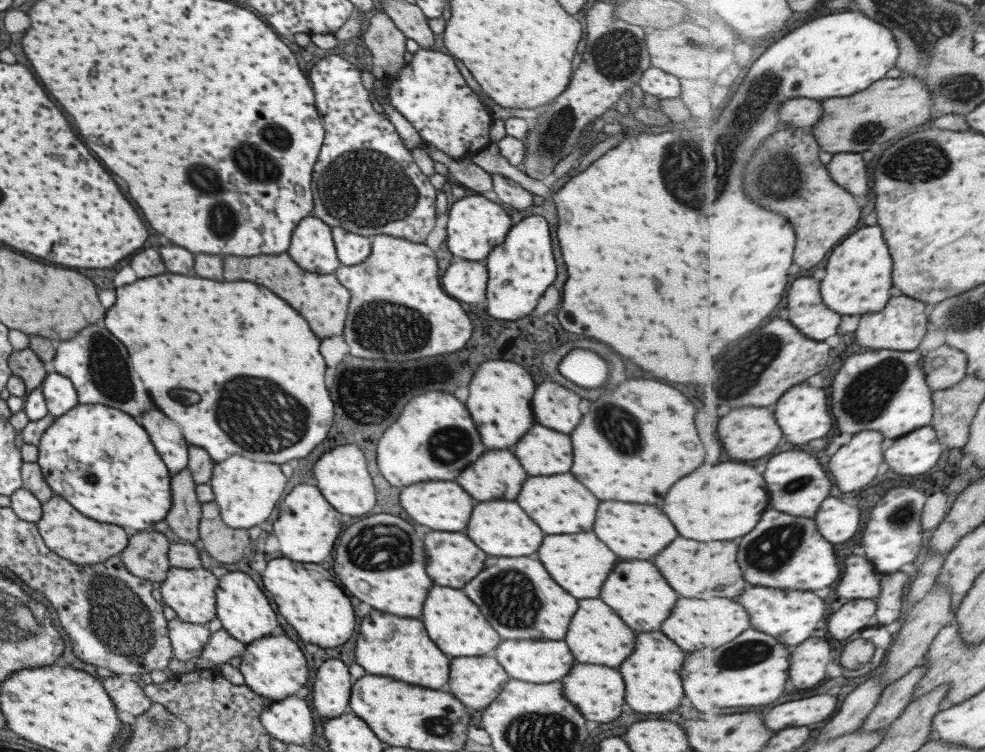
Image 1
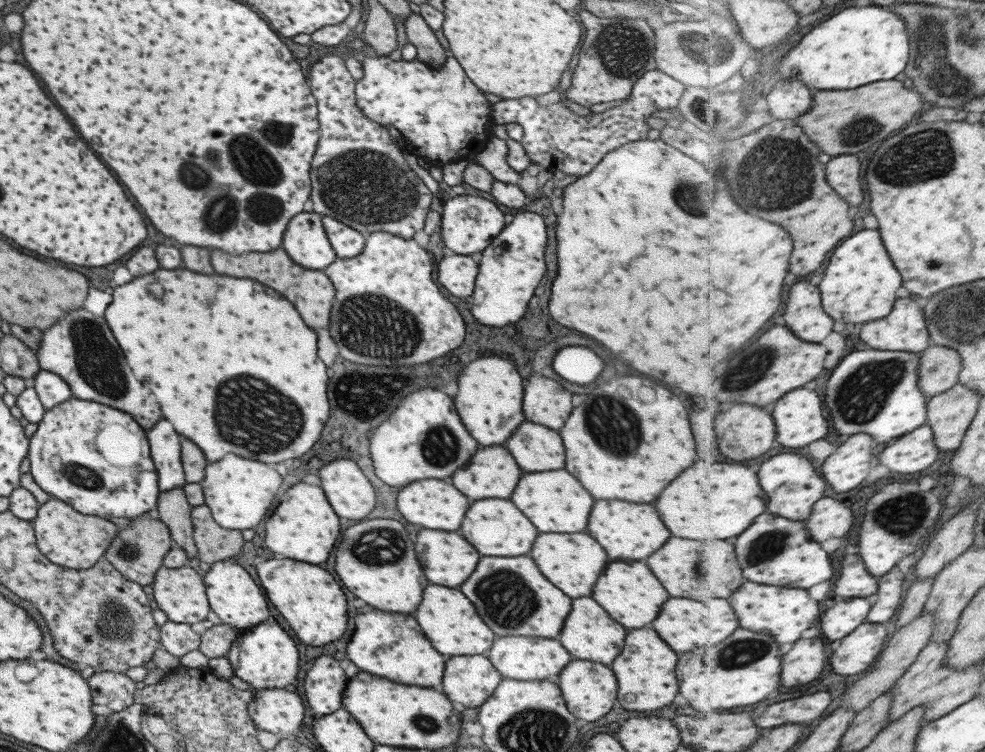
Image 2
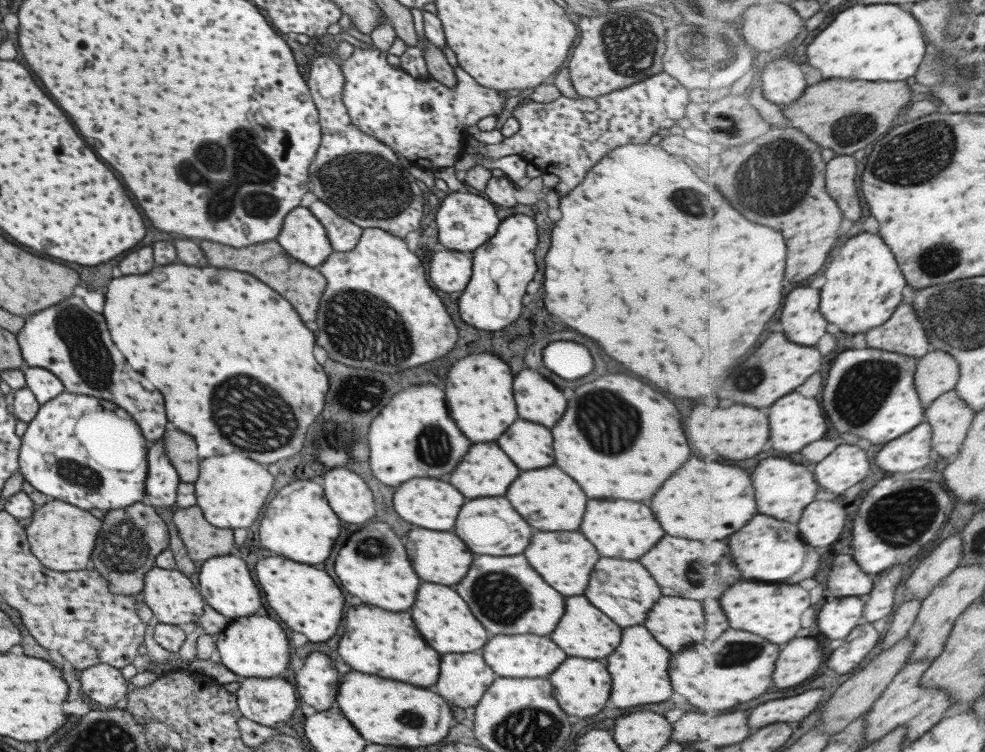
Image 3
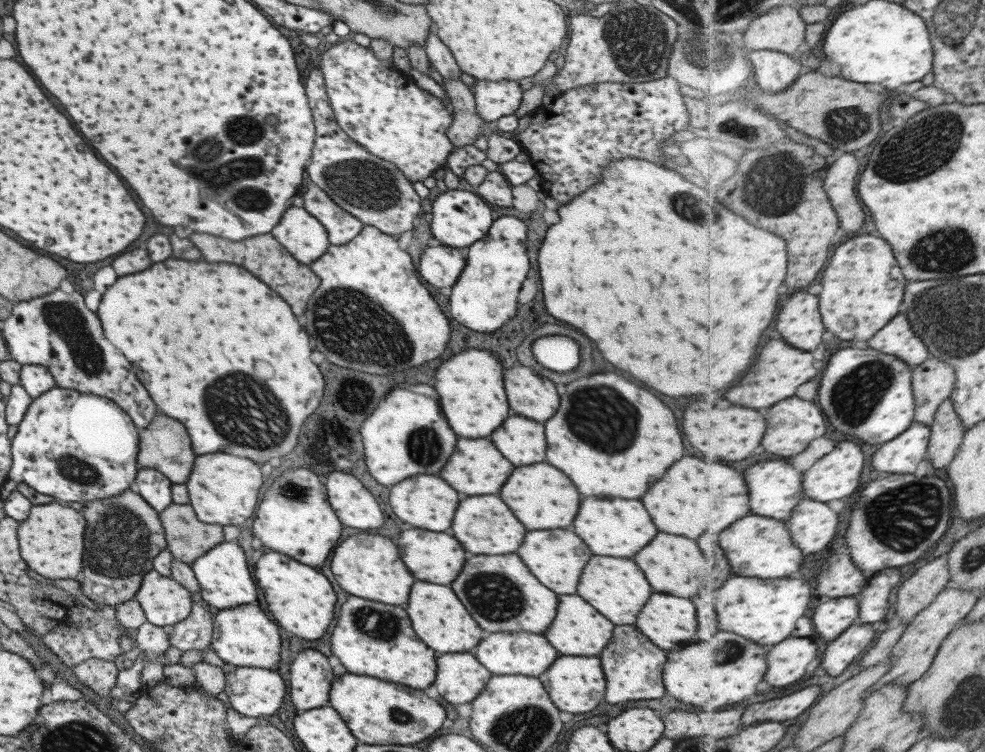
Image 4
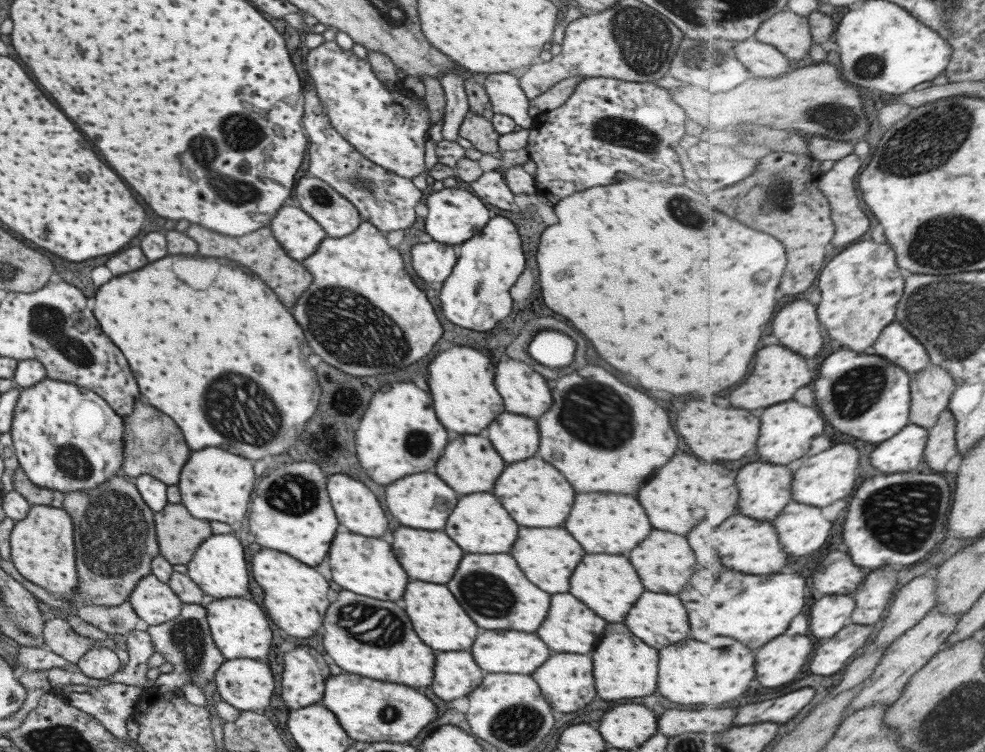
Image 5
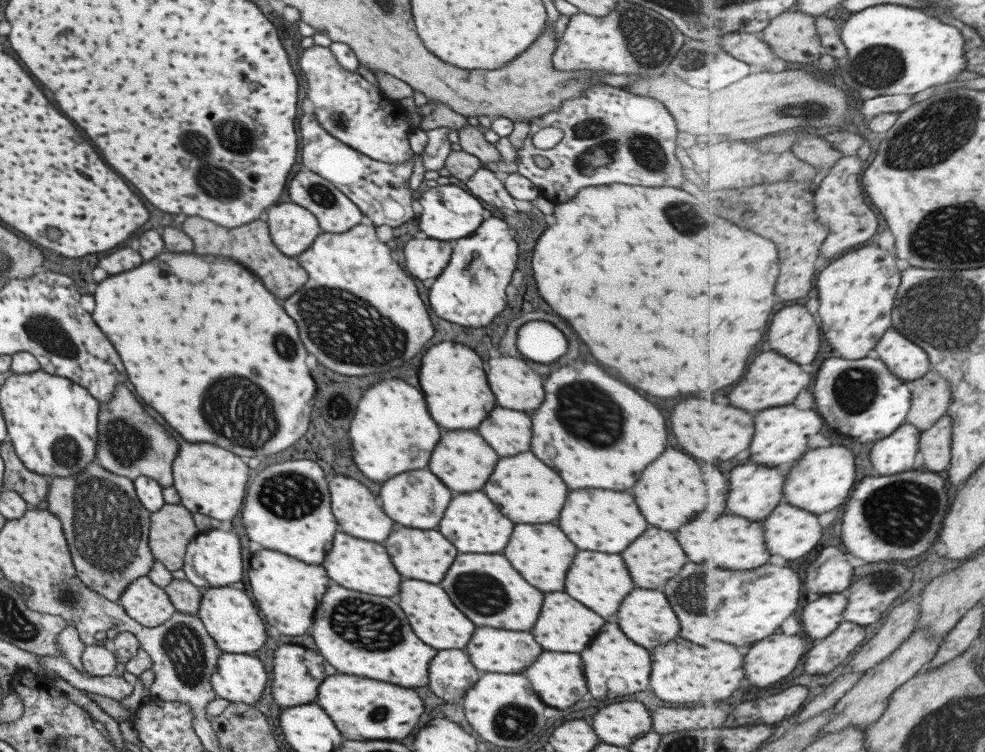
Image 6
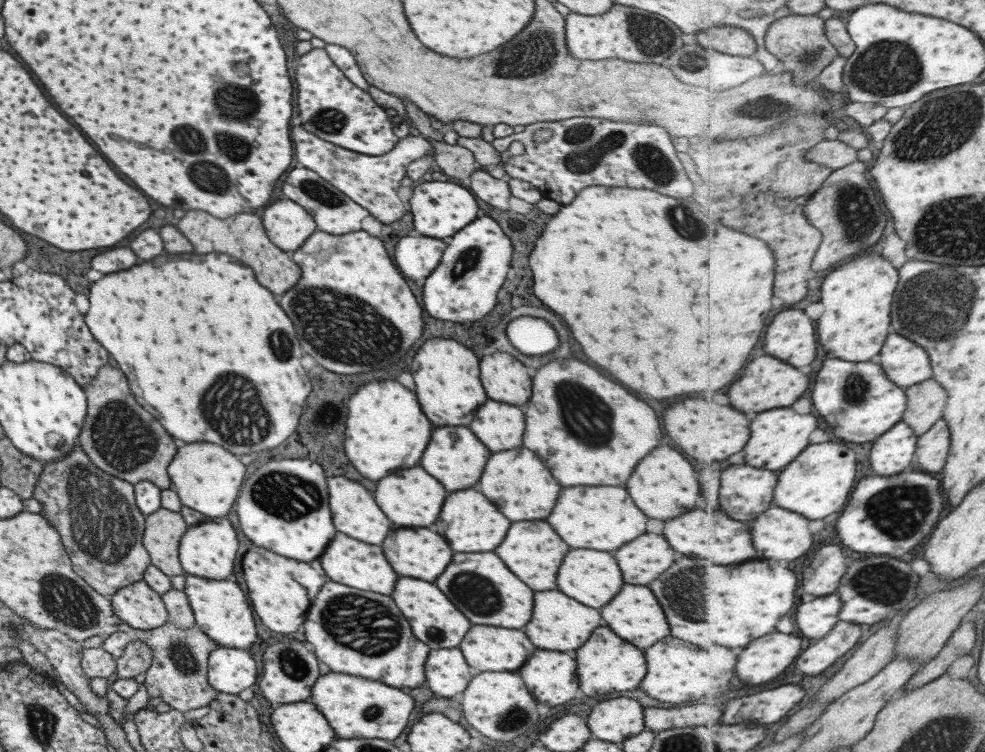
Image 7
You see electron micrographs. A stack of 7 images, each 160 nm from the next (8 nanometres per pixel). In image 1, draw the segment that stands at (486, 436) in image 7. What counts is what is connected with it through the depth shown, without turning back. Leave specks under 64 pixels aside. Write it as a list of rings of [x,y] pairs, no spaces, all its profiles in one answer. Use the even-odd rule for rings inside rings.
[[[535,424],[515,444],[515,456],[529,476],[561,474],[571,468],[569,436]]]

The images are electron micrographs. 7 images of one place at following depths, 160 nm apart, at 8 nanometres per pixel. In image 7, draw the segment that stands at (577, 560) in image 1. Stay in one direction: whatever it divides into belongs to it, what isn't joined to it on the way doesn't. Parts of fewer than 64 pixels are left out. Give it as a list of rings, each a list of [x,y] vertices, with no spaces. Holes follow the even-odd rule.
[[[513,522],[497,546],[495,554],[505,562],[505,566],[531,590],[553,590],[555,588],[555,574],[565,556],[567,546],[565,542],[551,530],[547,522]]]

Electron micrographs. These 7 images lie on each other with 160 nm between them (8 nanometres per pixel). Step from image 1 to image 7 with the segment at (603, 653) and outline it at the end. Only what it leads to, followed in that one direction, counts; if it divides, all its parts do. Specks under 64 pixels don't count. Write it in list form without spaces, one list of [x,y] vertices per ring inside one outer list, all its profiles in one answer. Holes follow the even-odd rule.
[[[547,590],[533,594],[533,616],[525,626],[525,634],[537,648],[569,652],[577,650],[597,626],[601,626],[601,616],[597,610],[579,604],[557,590]]]

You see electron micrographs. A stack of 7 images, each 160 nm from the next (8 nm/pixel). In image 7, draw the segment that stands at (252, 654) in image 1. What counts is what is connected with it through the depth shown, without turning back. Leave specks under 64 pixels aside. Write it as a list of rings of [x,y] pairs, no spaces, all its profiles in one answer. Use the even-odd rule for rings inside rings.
[[[188,573],[185,575],[185,585],[182,591],[187,595],[194,622],[214,643],[225,648],[247,648],[251,646],[255,636],[255,622],[253,612],[247,604],[247,598],[239,590],[235,582],[225,580],[210,580],[210,578],[197,578]]]

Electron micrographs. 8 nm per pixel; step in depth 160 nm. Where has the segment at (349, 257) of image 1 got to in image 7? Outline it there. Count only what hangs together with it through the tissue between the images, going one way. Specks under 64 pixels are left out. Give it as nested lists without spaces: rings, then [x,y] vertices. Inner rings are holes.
[[[293,168],[287,172],[287,176],[281,184],[281,194],[292,200],[295,204],[302,206],[307,214],[311,215],[316,224],[316,230],[327,234],[347,234],[359,230],[361,220],[368,215],[368,212],[331,186],[325,179],[322,179],[311,170],[306,168]]]

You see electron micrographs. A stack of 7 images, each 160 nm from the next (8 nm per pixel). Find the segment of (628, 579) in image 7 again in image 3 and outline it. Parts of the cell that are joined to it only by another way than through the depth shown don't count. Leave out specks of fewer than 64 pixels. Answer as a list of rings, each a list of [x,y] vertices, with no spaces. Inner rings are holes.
[[[663,536],[645,556],[639,558],[639,562],[641,562],[641,566],[645,566],[645,570],[651,574],[651,578],[657,582],[663,596],[681,596],[681,598],[691,598],[691,600],[707,600],[707,598],[715,600],[727,590],[723,584],[703,584],[703,582],[695,584],[695,582],[689,582],[689,578],[687,578],[691,564],[701,556],[703,556],[701,542]]]

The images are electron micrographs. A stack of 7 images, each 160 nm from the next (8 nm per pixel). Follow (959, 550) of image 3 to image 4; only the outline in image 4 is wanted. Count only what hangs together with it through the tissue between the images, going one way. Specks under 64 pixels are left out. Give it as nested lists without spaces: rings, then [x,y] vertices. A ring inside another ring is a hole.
[[[948,554],[935,558],[903,582],[896,597],[896,615],[901,623],[909,624],[921,611],[925,610],[939,596],[952,580]]]

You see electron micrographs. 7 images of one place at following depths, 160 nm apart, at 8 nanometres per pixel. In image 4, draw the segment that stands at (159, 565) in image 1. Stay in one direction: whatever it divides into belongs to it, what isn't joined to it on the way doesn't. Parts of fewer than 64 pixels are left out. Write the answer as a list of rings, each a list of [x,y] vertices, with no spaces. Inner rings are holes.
[[[130,489],[117,496],[83,502],[83,518],[87,522],[83,535],[81,571],[78,577],[80,590],[93,603],[100,605],[117,605],[133,599],[143,575],[152,570],[152,560],[166,548],[164,530],[158,519],[158,512],[153,510],[139,494]]]

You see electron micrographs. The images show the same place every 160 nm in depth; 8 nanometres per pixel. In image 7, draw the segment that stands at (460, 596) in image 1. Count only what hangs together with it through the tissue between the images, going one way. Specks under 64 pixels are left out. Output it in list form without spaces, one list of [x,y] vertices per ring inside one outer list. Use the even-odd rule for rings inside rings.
[[[399,578],[395,582],[395,590],[391,592],[391,598],[401,610],[401,614],[407,618],[413,636],[423,644],[427,644],[431,650],[457,646],[469,628],[467,618],[429,582],[415,578]]]

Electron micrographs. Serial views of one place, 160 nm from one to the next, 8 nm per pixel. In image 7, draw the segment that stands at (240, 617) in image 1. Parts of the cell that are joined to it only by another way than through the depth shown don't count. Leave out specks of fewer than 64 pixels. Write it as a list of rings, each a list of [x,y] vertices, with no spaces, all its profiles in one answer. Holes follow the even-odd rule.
[[[227,520],[219,522],[203,522],[189,525],[183,533],[178,546],[178,561],[182,572],[197,578],[210,578],[210,580],[225,580],[233,572],[233,560],[237,552],[237,538],[235,530]]]

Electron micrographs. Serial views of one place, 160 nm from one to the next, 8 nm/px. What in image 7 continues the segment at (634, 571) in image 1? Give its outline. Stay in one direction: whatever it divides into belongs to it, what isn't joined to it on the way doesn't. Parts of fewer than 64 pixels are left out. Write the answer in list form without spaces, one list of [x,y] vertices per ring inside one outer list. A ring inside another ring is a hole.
[[[569,550],[559,566],[557,572],[557,590],[567,594],[569,598],[591,606],[591,608],[603,608],[623,586],[619,568],[611,554],[597,552],[597,550]]]

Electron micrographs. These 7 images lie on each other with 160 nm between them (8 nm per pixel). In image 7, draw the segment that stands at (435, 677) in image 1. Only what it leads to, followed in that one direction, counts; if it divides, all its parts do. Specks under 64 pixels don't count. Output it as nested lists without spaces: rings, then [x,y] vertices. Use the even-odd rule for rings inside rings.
[[[325,582],[321,586],[303,622],[305,642],[313,646],[313,654],[317,656],[319,662],[327,664],[329,670],[361,676],[369,680],[379,680],[385,684],[389,672],[387,686],[393,688],[405,688],[405,686],[415,688],[425,680],[423,664],[429,654],[429,648],[423,642],[419,642],[415,636],[411,636],[407,628],[409,624],[403,620],[401,612],[387,596],[353,590],[337,582]],[[323,612],[325,612],[325,624],[323,624]],[[337,624],[341,624],[341,644],[337,644],[339,642]]]

